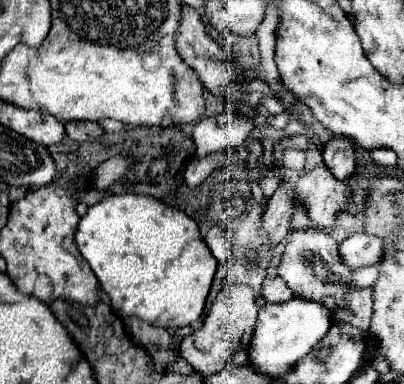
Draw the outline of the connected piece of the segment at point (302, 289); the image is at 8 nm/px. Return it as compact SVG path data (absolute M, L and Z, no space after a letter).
M316 228L306 230L294 230L284 246L284 254L280 260L280 266L276 270L276 276L282 278L294 292L302 294L306 300L320 302L328 306L334 312L336 322L348 322L354 328L366 332L370 328L370 316L372 316L372 288L364 290L350 290L346 282L350 280L348 266L340 260L338 244L330 234Z

